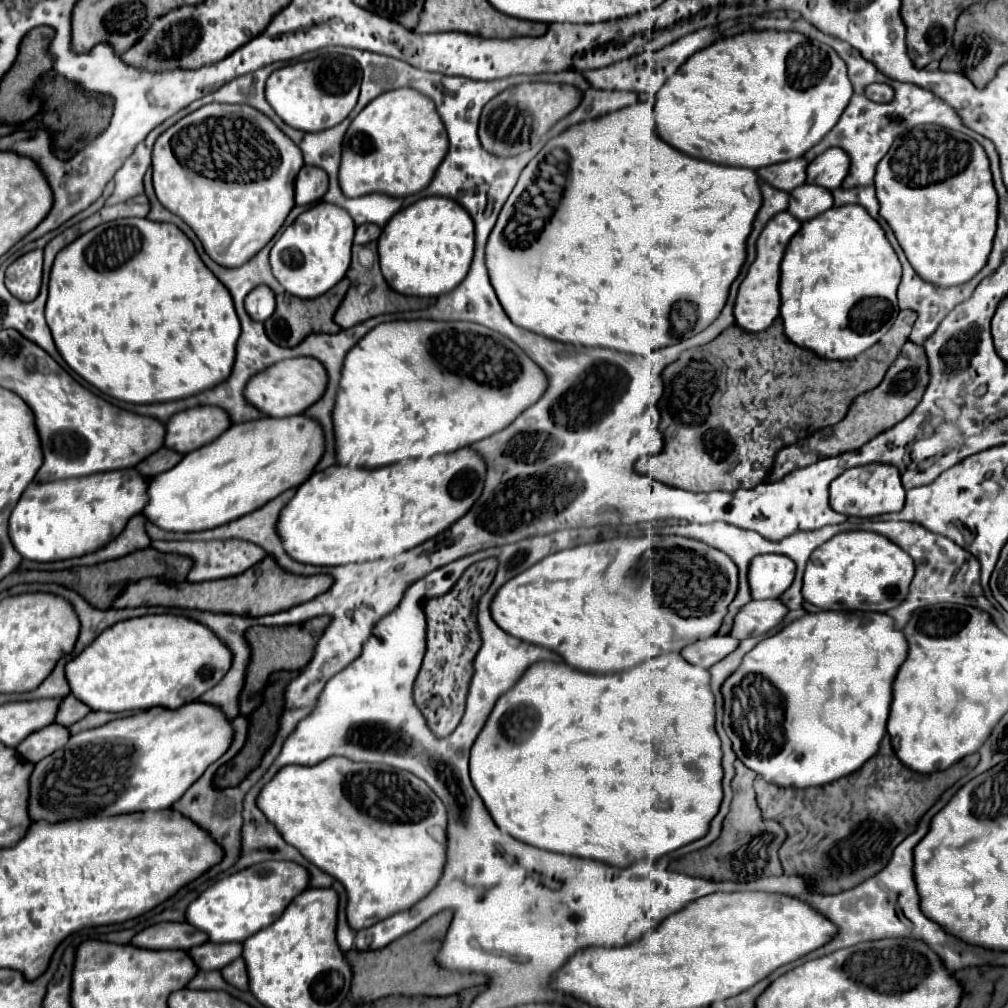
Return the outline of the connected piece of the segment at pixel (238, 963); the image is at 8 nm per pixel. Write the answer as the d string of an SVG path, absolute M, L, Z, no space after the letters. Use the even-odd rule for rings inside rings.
M242 958L230 962L228 966L222 968L222 976L228 984L240 988L240 990L248 990L248 974L246 974L246 962L242 962Z

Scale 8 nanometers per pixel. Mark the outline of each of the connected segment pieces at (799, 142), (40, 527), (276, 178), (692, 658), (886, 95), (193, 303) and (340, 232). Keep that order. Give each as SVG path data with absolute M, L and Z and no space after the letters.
M749 30L734 36L718 39L712 46L702 48L698 54L692 54L680 68L678 74L674 74L674 78L666 80L666 86L662 86L662 90L658 90L656 94L656 104L654 104L654 120L656 120L656 132L658 136L668 142L670 146L674 146L676 150L698 158L698 160L706 160L706 162L714 162L714 164L724 164L724 166L742 166L742 168L752 168L758 170L762 166L770 166L770 164L778 164L778 162L786 162L798 156L804 156L812 146L816 146L830 130L832 126L838 122L838 118L842 116L844 108L848 106L850 98L853 95L852 84L848 80L846 74L846 64L844 60L824 42L812 40L800 32L790 32L790 30Z
M136 468L126 470L112 470L106 474L90 474L86 478L66 478L58 482L30 482L30 486L20 496L16 508L10 516L10 538L14 548L26 560L36 562L54 562L54 560L68 560L92 554L112 542L126 526L126 522L142 512L146 506L146 490L150 478L138 474Z
M206 104L200 110L184 116L182 120L178 120L174 126L170 126L154 144L154 152L152 152L152 168L154 168L154 190L156 196L160 200L160 204L170 210L172 214L180 216L198 236L198 240L202 242L206 254L226 266L226 268L238 268L242 264L246 264L254 254L258 254L258 250L262 250L272 238L274 234L280 230L280 226L284 224L286 216L290 214L290 210L294 208L294 178L298 174L298 170L304 166L302 160L302 150L260 110L254 110L252 106L244 106L244 104Z
M716 634L712 638L704 638L704 640L698 640L694 644L688 644L680 654L690 664L710 668L716 662L720 662L722 658L726 658L732 650L736 650L738 644L740 644L740 640L736 640L732 636L718 636Z
M870 84L866 96L874 102L890 102L894 98L894 88L890 84Z
M122 218L114 222L106 222L82 236L78 236L74 242L70 242L66 248L62 248L56 254L56 260L52 264L50 272L50 284L48 284L48 302L46 302L46 322L52 330L52 338L56 342L58 352L66 360L66 364L82 376L86 382L102 390L104 394L132 402L132 404L152 404L152 402L168 402L168 400L180 400L194 396L202 390L214 388L216 384L224 382L234 366L234 356L236 356L236 342L240 336L240 322L230 298L230 292L210 270L206 270L204 262L200 260L194 244L190 238L174 224L160 224L152 222L148 218Z
M318 202L304 210L276 240L270 250L270 264L276 280L286 292L298 298L316 298L338 284L350 266L350 248L356 224L340 206Z

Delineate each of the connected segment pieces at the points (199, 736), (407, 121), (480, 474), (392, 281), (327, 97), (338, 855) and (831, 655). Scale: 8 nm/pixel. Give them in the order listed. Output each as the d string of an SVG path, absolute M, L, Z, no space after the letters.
M198 700L188 702L178 710L156 706L128 718L112 720L100 728L74 734L64 748L36 764L30 776L30 818L34 822L62 822L96 814L116 816L170 808L204 774L204 770L230 748L232 738L234 728L226 714L218 706L210 706Z
M396 88L374 98L350 124L340 164L340 188L358 198L372 192L388 196L410 196L434 178L448 150L448 134L430 98L414 88Z
M472 450L416 458L382 468L330 466L314 472L294 494L278 520L286 552L304 564L340 566L406 552L462 518L482 494L486 462Z
M422 198L394 214L382 228L378 256L382 274L396 292L408 296L440 296L454 290L468 274L474 256L474 222L470 214L450 198Z
M328 54L276 70L266 82L266 98L288 126L302 132L320 132L340 124L352 112L358 102L360 80L362 70L354 58Z
M342 756L326 758L316 766L284 766L262 788L258 808L276 824L282 838L298 848L306 860L344 884L348 892L346 916L354 930L370 928L390 914L410 908L438 884L438 878L442 878L446 864L446 806L426 782L410 772L386 764L354 762Z
M821 610L816 614L806 614L786 626L782 632L764 638L758 642L746 656L742 666L724 682L722 694L724 694L724 730L732 740L732 748L736 756L756 774L760 774L766 782L776 786L794 786L794 788L808 788L808 786L824 786L828 782L834 782L842 776L848 776L856 772L866 760L870 760L880 746L880 740L886 734L886 722L890 714L892 704L892 682L896 680L896 674L900 666L904 664L904 658L908 658L908 642L900 630L894 628L894 620L888 614L880 612L840 612Z

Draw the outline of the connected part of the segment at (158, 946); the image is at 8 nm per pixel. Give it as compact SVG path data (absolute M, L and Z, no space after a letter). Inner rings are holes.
M162 922L148 926L132 938L132 944L138 948L150 950L190 950L208 942L202 930L194 930L188 922Z

